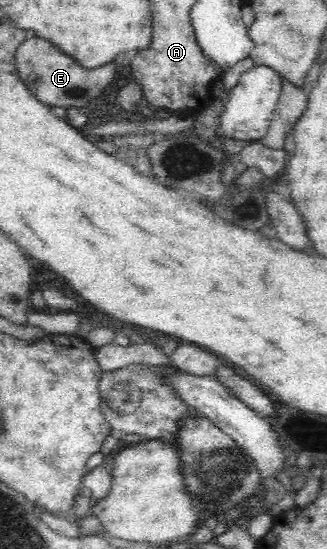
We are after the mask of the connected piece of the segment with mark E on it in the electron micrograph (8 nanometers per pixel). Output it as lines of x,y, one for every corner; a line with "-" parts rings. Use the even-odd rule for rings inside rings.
30,34
16,50
16,69
21,81
31,89
31,93
48,106
77,107
82,109
113,82
116,65
109,62
99,68
85,68
77,60
62,52
47,39

